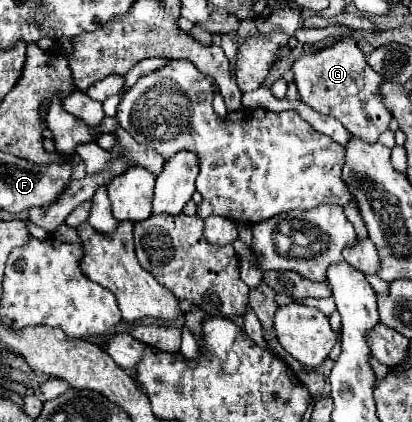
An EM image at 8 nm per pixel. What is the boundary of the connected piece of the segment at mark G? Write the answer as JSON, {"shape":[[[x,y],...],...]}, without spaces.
{"shape":[[[344,37],[330,47],[298,57],[292,71],[300,99],[314,111],[338,119],[352,135],[374,143],[378,141],[378,135],[388,129],[392,115],[386,111],[382,97],[378,95],[382,77],[366,63],[364,53],[358,49],[354,39]]]}

